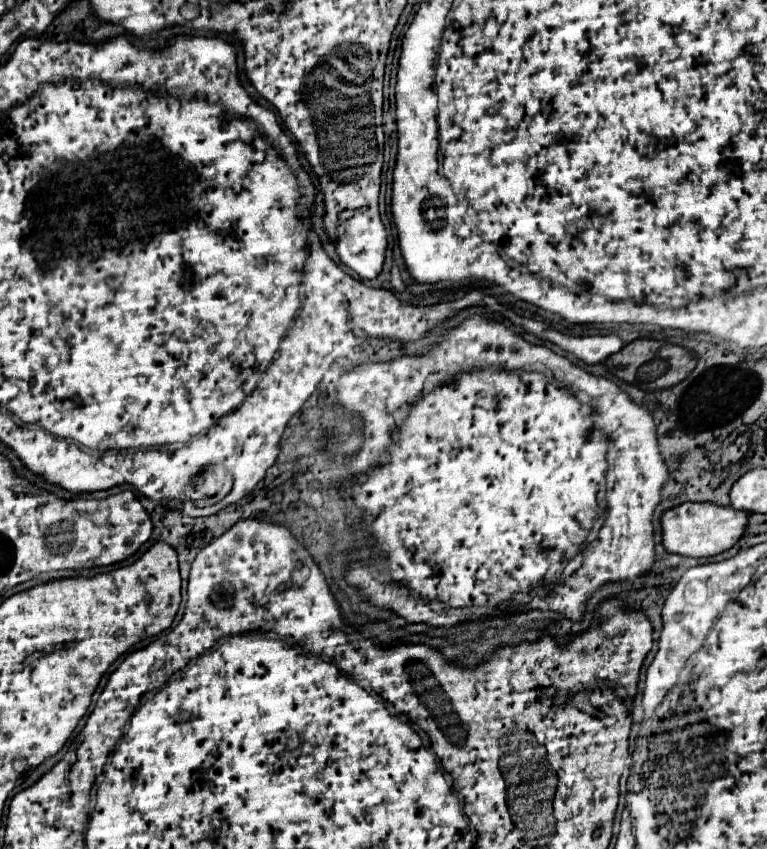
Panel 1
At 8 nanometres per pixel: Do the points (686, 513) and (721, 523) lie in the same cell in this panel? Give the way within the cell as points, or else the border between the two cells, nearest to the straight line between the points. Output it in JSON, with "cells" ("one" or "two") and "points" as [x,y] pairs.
{"cells":"one","points":[[698,531]]}

